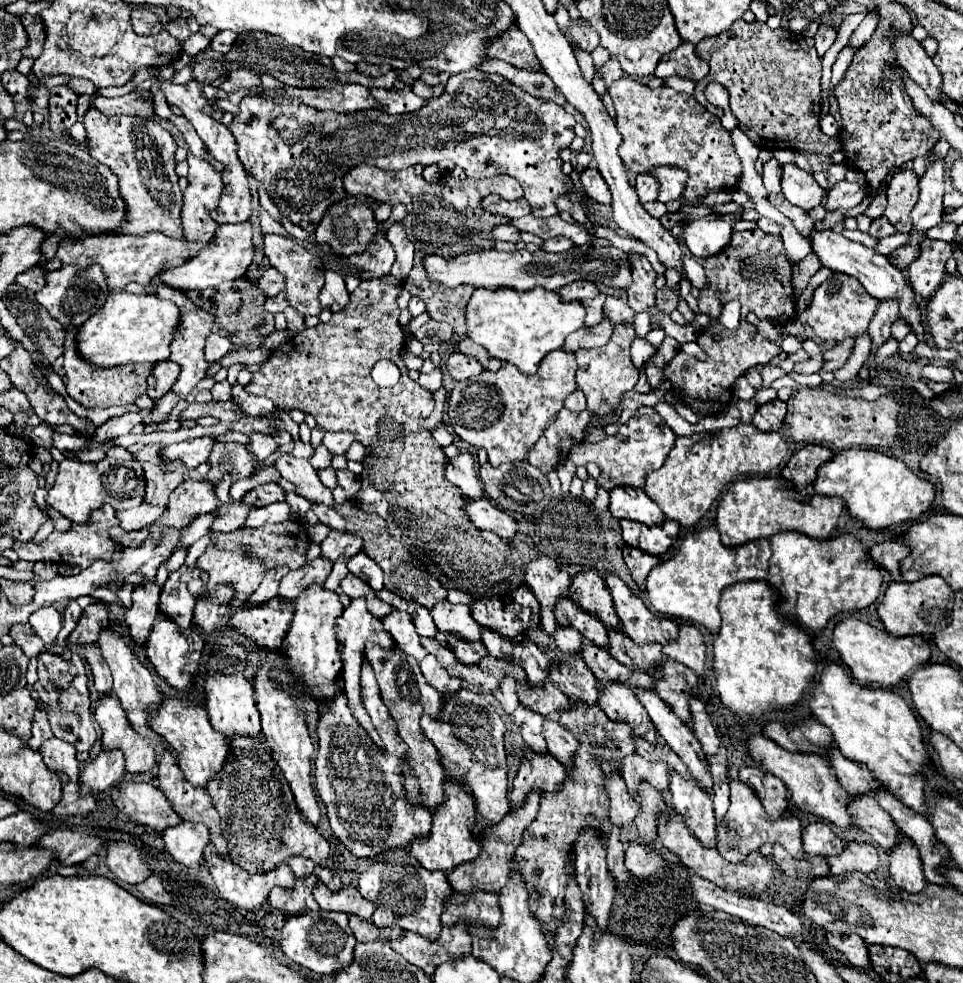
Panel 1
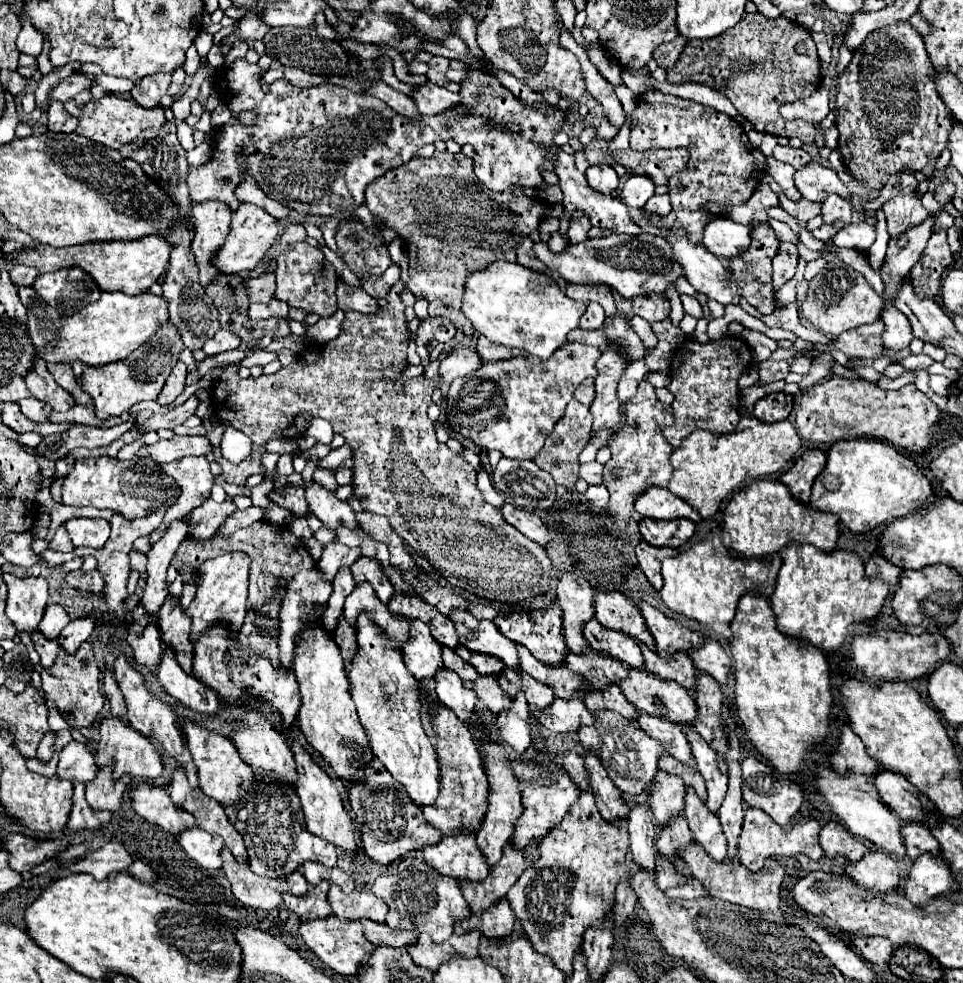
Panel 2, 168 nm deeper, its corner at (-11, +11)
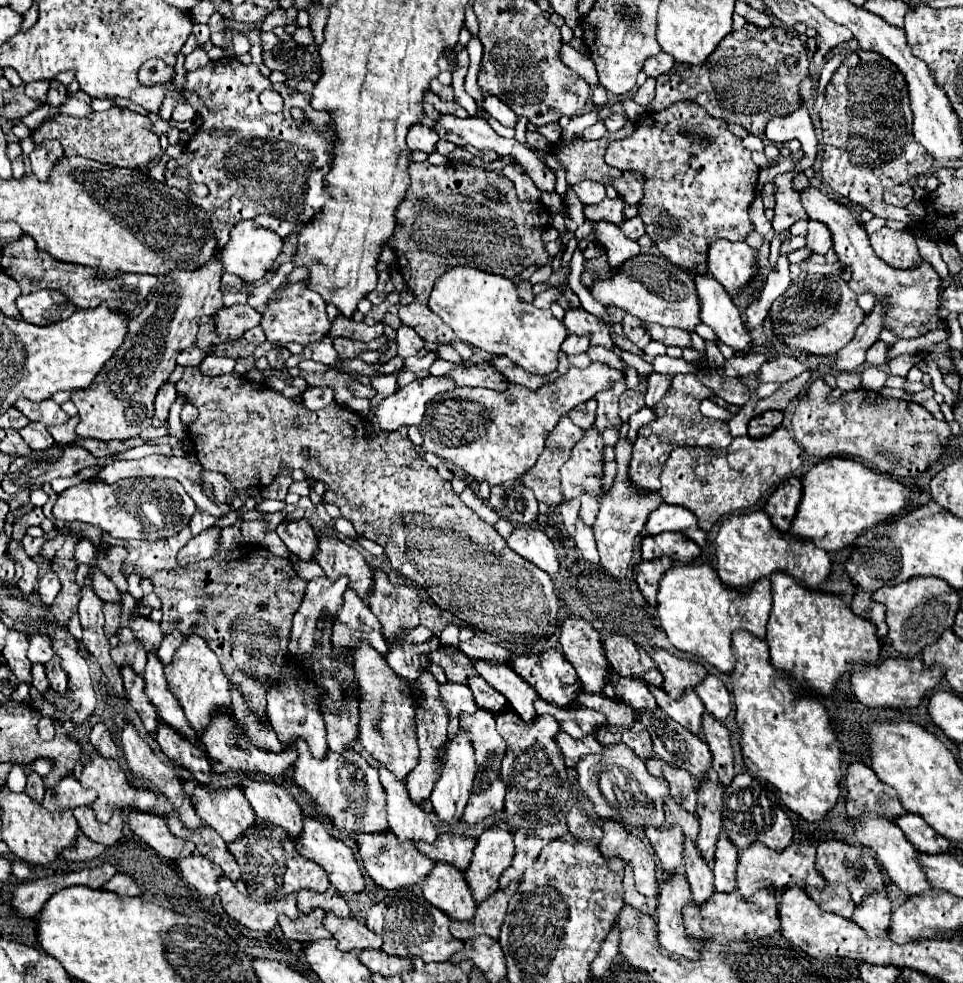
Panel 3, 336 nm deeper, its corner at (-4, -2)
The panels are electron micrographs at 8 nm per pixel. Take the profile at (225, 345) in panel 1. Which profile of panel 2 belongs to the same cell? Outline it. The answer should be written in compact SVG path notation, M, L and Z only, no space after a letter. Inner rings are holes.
M219 329L215 333L213 339L209 339L205 345L203 345L203 351L207 355L217 355L221 351L231 351L231 349L237 349L241 345L241 339L229 331L229 329Z

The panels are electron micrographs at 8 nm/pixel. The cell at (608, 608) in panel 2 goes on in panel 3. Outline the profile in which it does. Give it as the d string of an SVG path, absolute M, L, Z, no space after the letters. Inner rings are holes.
M606 636L604 650L608 654L608 662L612 668L624 676L624 678L640 678L648 684L654 684L662 688L662 674L656 668L654 660L648 656L648 652L640 646L636 646L630 638L624 636Z

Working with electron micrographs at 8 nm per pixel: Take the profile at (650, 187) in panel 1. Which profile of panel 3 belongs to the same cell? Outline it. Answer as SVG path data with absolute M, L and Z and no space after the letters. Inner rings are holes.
M616 196L614 200L604 198L604 202L600 204L592 204L592 206L584 206L584 218L590 222L616 222L622 224L622 210L624 210L624 202L620 196Z

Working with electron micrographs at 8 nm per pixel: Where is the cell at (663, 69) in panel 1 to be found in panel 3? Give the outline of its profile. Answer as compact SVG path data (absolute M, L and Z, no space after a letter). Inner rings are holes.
M660 52L660 54L656 54L644 62L644 72L648 78L656 78L660 74L666 74L672 66L674 66L674 58L670 54Z

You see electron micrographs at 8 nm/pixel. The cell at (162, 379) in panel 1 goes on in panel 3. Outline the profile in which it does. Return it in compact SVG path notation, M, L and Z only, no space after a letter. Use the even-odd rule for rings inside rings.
M166 382L158 394L156 394L156 414L154 414L154 420L152 420L152 426L162 426L168 418L168 412L170 412L170 406L174 404L176 400L176 386L172 382Z

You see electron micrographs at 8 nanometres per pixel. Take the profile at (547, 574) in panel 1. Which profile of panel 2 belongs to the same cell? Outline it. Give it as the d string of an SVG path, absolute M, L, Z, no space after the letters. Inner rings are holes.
M563 573L555 579L555 603L563 611L563 639L567 641L567 647L575 653L583 653L587 647L587 641L583 637L583 625L593 617L593 601L595 601L595 589L589 585L589 581L581 573Z

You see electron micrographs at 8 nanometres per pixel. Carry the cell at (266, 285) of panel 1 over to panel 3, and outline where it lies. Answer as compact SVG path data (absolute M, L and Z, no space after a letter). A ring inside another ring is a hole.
M234 304L230 308L220 308L214 316L214 326L224 344L238 342L246 330L260 324L260 314L248 304Z

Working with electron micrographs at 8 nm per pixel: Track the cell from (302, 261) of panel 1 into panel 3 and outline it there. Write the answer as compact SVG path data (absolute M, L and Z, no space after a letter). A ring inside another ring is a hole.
M296 282L290 284L282 290L280 298L270 302L262 322L260 322L268 342L272 342L274 346L286 346L288 342L298 342L298 344L310 344L310 342L318 342L322 340L328 330L330 330L330 322L328 322L328 314L326 314L326 304L320 298L320 294L308 290L306 282Z

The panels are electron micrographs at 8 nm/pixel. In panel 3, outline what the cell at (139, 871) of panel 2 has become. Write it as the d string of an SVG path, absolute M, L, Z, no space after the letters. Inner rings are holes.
M116 874L116 876L112 876L102 888L104 888L104 890L110 890L110 892L116 892L116 894L120 894L120 896L134 896L134 884L128 884L126 874Z

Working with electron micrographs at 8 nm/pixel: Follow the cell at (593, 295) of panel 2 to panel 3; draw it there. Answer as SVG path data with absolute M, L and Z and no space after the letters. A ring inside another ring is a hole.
M582 308L566 310L564 326L568 328L570 334L588 336L588 338L590 338L590 346L604 346L604 348L608 348L608 350L614 348L614 342L612 342L612 338L610 338L608 326L606 326L600 318L588 314L588 312L582 310Z

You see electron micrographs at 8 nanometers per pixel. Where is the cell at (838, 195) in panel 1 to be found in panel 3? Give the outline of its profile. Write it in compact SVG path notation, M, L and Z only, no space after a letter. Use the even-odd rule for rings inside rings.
M810 220L808 222L808 234L806 234L806 248L812 250L812 254L824 256L832 248L832 236L830 230L824 228L824 224Z

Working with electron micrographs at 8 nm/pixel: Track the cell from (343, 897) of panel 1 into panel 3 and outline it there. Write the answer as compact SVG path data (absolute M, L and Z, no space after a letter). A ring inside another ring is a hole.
M326 912L324 918L324 926L326 930L330 930L338 942L338 948L342 952L352 952L352 950L380 950L382 946L382 938L376 936L374 932L370 932L364 924L360 924L354 918L342 920L336 918L336 914Z

